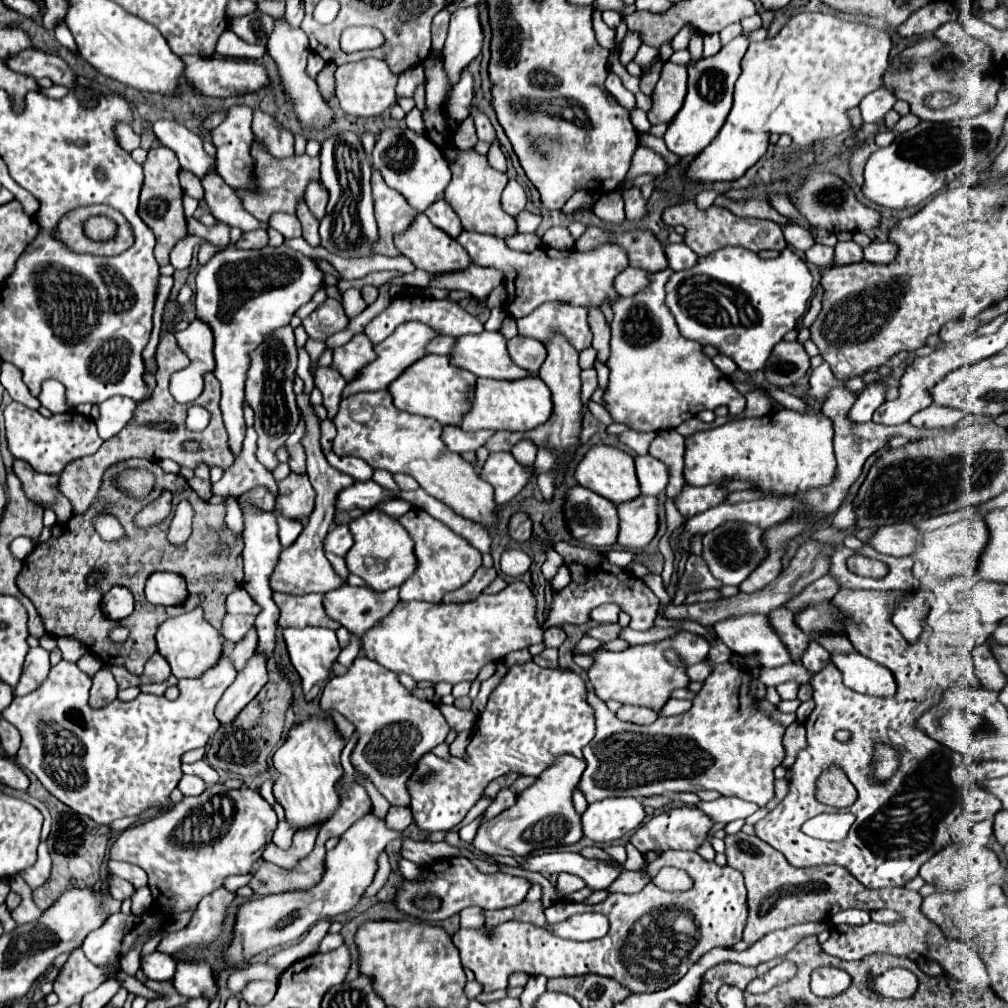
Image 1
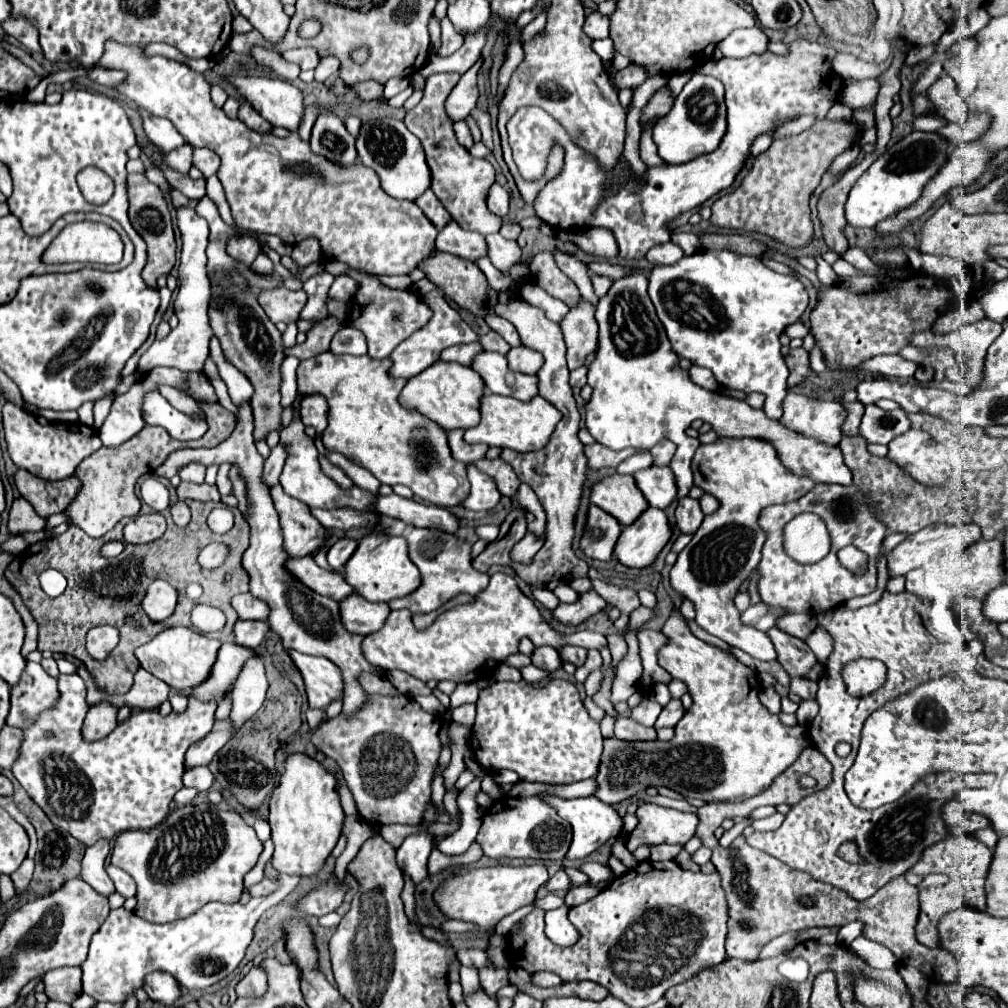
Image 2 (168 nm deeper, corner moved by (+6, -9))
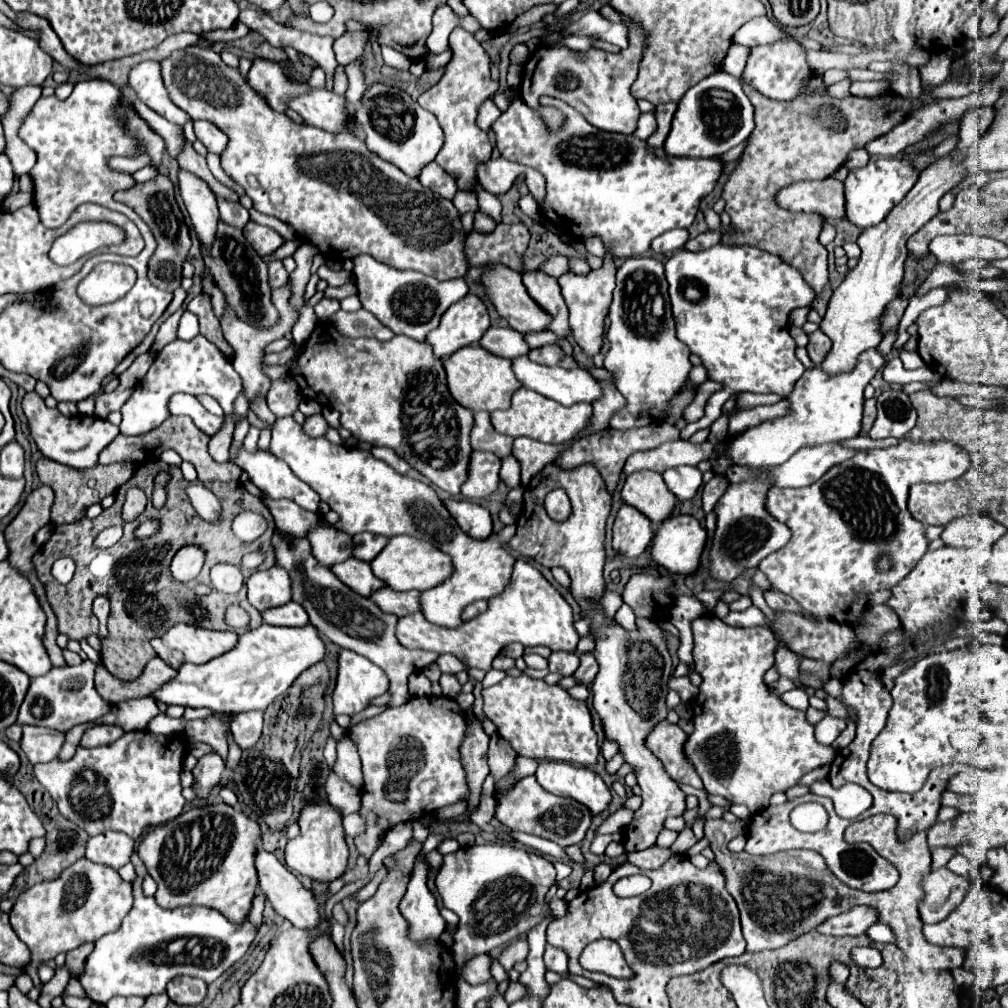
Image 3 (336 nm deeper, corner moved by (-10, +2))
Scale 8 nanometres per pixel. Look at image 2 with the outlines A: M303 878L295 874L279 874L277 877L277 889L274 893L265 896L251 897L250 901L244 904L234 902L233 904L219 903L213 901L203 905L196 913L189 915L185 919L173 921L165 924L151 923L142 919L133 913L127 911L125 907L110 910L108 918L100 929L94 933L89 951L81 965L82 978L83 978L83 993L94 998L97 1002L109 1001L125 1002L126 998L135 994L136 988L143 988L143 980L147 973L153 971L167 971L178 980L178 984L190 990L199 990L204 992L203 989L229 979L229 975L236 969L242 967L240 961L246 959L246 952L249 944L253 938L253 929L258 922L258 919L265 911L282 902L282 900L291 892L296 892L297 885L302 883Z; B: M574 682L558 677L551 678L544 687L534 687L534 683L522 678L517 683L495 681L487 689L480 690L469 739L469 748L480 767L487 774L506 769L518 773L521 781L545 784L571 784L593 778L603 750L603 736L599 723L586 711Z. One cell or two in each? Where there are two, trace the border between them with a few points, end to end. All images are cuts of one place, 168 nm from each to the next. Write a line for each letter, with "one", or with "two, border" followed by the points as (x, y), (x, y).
A: one
B: one

